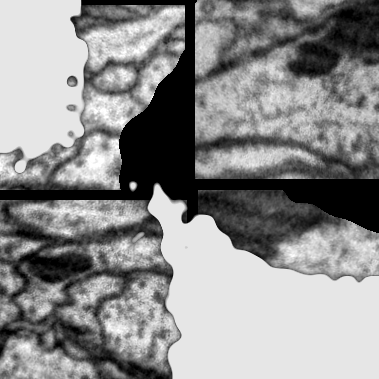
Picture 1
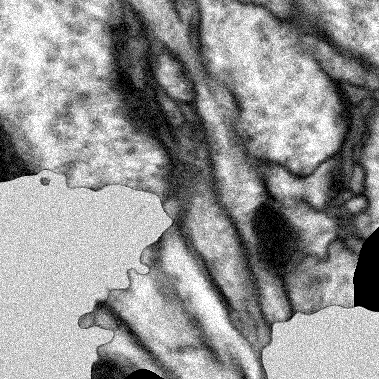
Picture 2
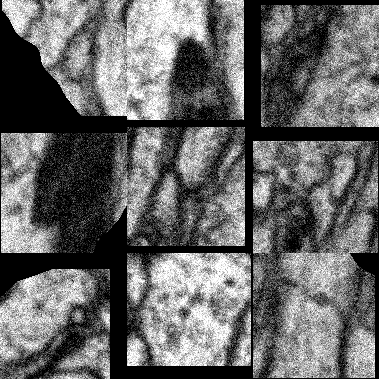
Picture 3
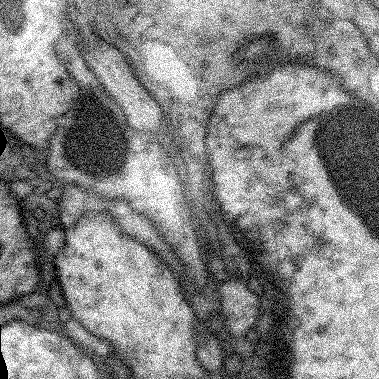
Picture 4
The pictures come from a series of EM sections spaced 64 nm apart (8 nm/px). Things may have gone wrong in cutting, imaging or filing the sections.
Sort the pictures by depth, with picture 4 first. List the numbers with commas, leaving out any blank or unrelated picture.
4, 2, 1, 3

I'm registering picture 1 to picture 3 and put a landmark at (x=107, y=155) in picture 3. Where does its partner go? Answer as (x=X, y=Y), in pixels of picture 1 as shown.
(x=373, y=10)

